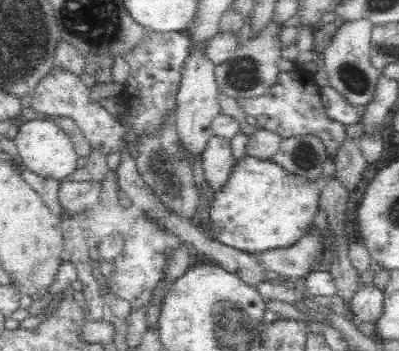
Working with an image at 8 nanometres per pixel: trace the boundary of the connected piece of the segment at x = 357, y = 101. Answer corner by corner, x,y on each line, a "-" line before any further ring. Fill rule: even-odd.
359,19
353,23
343,23
335,34
330,37
329,44
324,50
324,62
321,62
322,69
327,73
329,85
337,94
345,99
350,107
363,107
373,100
377,81
380,74
371,66
369,53
370,33
372,27
366,19

